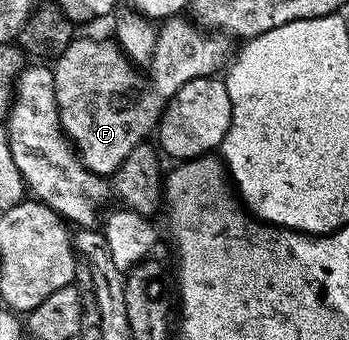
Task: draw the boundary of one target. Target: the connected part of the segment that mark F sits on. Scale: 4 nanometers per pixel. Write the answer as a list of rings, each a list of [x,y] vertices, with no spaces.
[[[173,18],[159,25],[153,57],[146,70],[149,84],[138,73],[141,71],[131,64],[111,39],[108,41],[76,38],[70,46],[66,46],[63,54],[55,57],[52,77],[56,91],[56,108],[60,111],[60,126],[65,137],[74,145],[81,164],[93,175],[101,178],[111,177],[118,170],[118,166],[122,166],[130,150],[145,143],[149,139],[148,135],[153,135],[165,106],[176,91],[196,76],[208,76],[213,71],[211,68],[216,64],[216,55],[223,50],[225,41],[219,35],[201,30],[191,19],[184,19]]]

